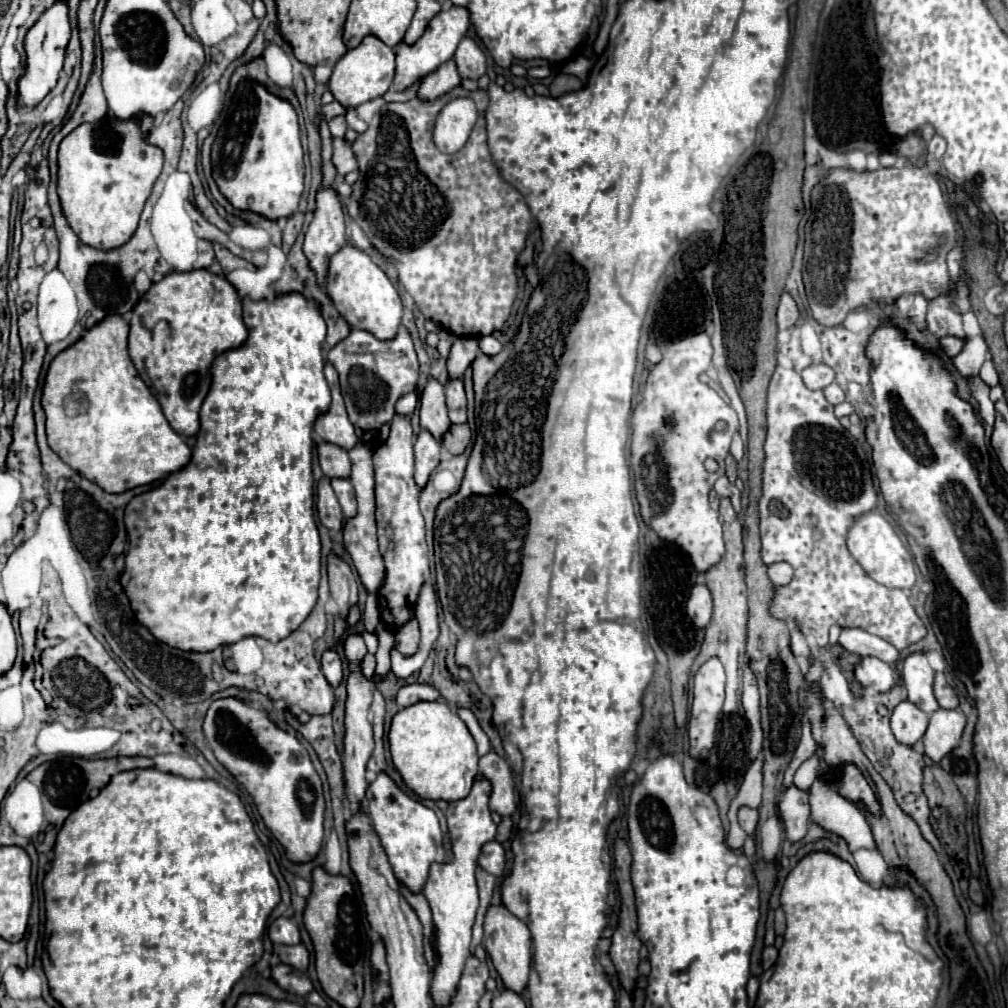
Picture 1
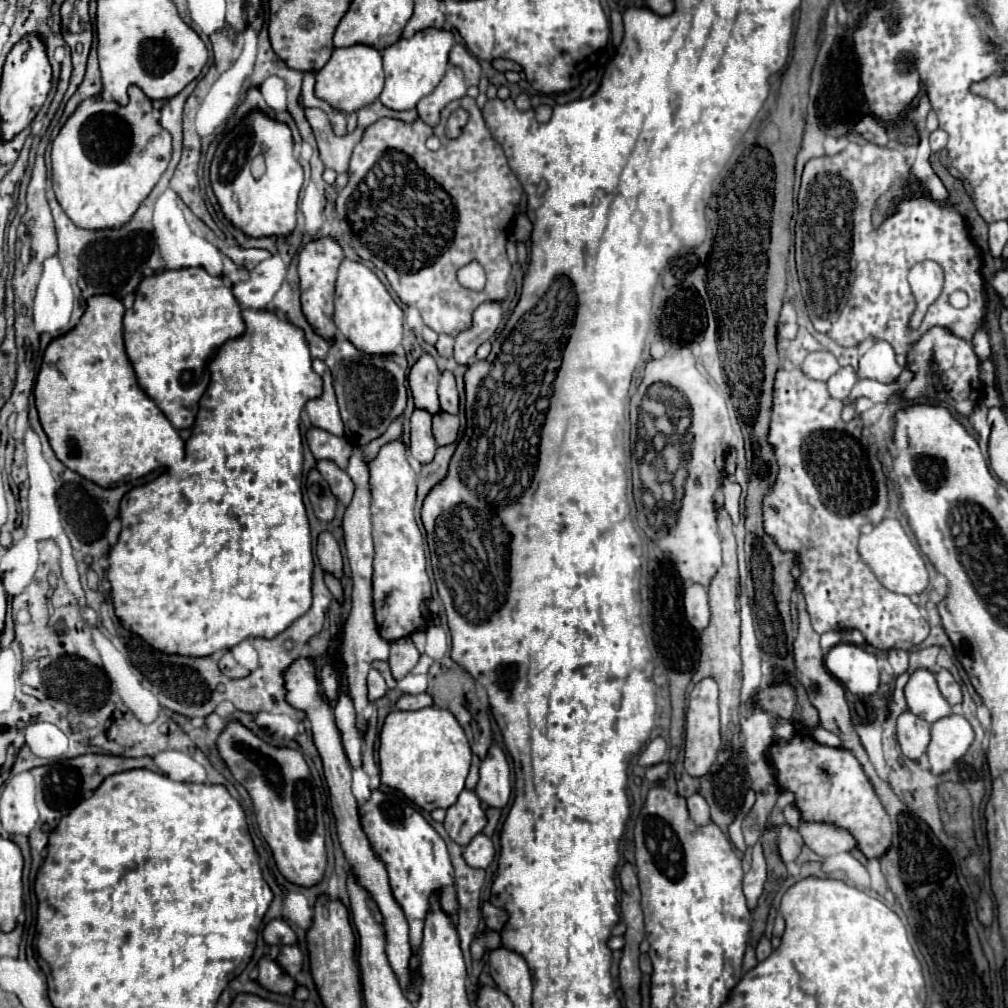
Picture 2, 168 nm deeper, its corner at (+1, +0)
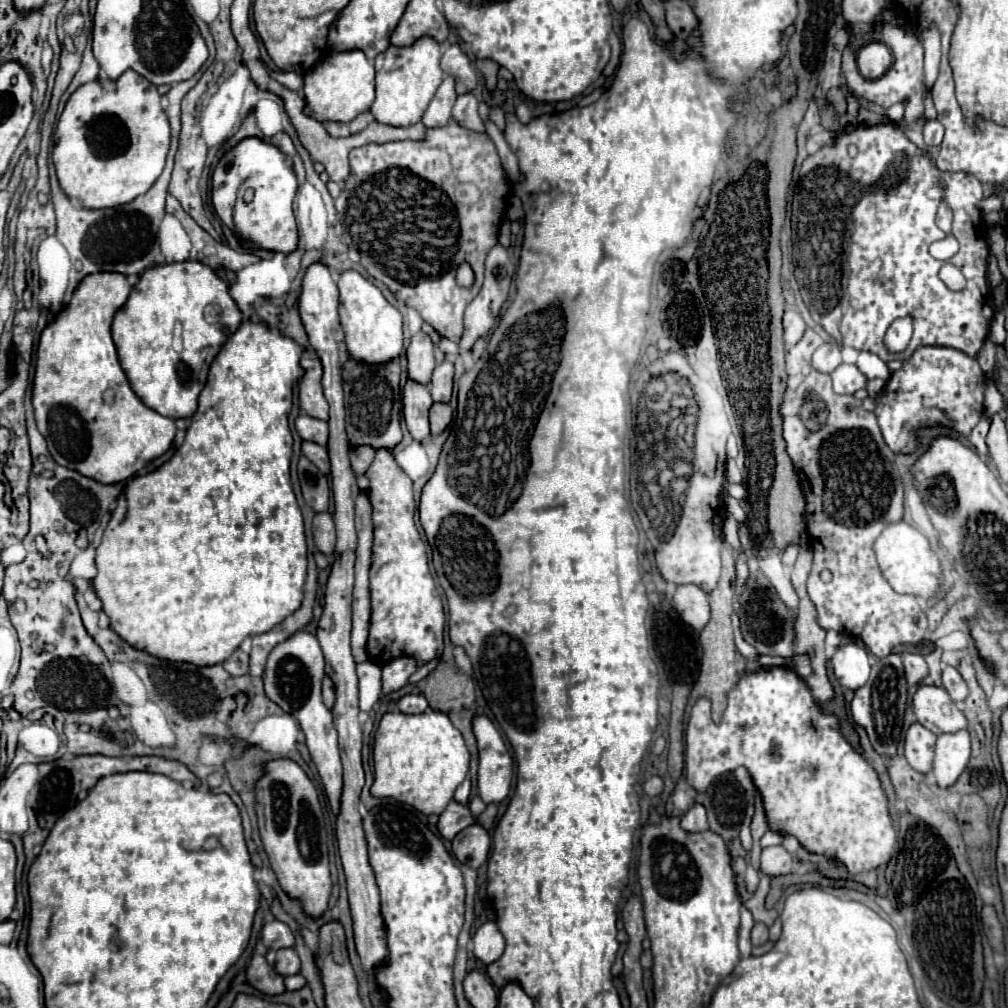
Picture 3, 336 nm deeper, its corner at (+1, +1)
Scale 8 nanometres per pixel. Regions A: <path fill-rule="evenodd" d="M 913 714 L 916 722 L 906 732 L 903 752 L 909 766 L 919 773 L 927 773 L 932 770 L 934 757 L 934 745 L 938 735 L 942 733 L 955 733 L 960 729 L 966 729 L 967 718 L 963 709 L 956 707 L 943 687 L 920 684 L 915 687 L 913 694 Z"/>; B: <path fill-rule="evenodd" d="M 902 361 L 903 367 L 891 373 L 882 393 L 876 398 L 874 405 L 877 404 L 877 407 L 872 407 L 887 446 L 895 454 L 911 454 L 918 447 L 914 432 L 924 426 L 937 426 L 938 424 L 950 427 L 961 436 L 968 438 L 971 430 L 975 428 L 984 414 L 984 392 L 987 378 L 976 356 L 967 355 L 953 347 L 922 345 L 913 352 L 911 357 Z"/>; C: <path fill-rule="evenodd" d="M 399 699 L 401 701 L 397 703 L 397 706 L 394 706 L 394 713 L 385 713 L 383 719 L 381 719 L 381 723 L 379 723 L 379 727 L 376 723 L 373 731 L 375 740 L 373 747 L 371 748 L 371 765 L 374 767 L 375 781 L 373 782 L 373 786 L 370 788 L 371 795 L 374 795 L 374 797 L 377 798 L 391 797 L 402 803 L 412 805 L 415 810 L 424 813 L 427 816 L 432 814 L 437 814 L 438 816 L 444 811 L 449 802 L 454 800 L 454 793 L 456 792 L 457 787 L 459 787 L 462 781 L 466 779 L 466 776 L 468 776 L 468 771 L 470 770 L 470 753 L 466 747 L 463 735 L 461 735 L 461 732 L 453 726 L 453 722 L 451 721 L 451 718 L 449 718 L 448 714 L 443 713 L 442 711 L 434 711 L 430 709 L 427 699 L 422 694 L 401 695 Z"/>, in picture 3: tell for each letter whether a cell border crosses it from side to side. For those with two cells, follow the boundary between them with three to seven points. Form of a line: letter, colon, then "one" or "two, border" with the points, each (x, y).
A: two, border (916, 722), (920, 722), (937, 735)
B: one
C: two, border (429, 708), (418, 713), (408, 713), (397, 708), (395, 709)

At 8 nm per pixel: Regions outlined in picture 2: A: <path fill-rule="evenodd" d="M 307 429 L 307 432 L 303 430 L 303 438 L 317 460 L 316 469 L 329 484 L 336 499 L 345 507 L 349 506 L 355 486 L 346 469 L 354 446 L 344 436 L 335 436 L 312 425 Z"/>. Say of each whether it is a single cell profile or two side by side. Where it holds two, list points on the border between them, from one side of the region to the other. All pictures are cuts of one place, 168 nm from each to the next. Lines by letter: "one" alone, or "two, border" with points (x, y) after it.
A: two, border (317, 460), (324, 458), (332, 460), (345, 470)

